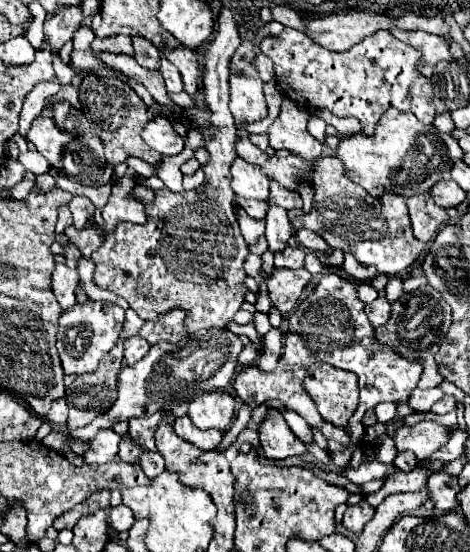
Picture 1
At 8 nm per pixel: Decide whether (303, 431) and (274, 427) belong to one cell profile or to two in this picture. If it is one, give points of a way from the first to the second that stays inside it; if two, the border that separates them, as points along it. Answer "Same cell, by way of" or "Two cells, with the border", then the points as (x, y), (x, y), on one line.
Two cells, with the border (282, 412), (283, 418), (285, 419), (285, 422), (287, 422), (287, 424), (291, 427), (291, 430), (304, 443), (306, 443)

